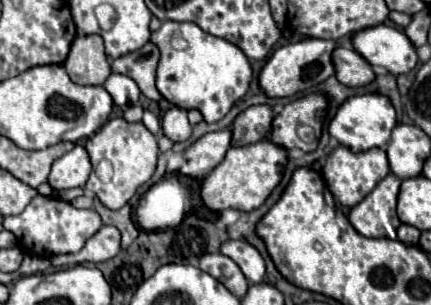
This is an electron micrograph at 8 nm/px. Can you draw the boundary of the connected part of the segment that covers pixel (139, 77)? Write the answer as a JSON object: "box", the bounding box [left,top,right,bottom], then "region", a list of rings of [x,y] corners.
{"box":[111,41,161,101],"region":[[[149,41],[141,49],[115,59],[111,63],[111,67],[113,67],[113,73],[121,73],[121,75],[131,77],[139,85],[141,93],[147,99],[159,101],[161,93],[155,87],[155,69],[157,69],[157,63],[159,63],[159,49],[157,49],[157,45],[153,45]]]}

